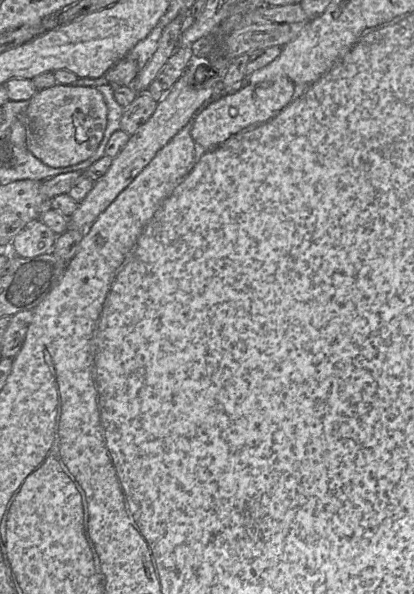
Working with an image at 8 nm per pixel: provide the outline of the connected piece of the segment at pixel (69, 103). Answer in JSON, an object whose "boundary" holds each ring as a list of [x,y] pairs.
{"boundary":[[[73,84],[37,90],[26,107],[26,146],[51,167],[69,167],[90,158],[103,139],[107,126],[107,106],[96,87]]]}

